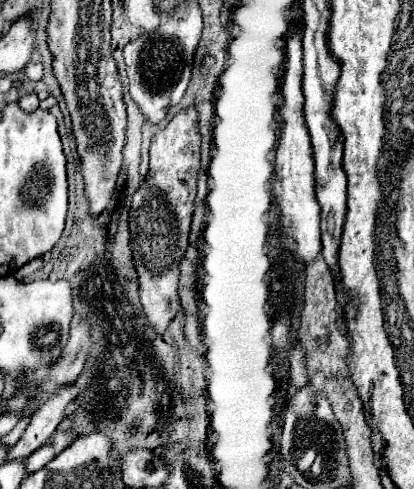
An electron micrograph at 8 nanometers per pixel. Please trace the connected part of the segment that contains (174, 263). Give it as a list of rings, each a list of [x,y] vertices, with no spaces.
[[[188,106],[180,110],[164,130],[154,134],[150,144],[148,174],[134,192],[128,210],[130,248],[140,284],[140,304],[146,324],[156,336],[168,328],[172,318],[182,308],[178,294],[180,260],[188,250],[188,234],[200,170],[200,142],[202,136],[198,130],[198,110],[196,106]]]

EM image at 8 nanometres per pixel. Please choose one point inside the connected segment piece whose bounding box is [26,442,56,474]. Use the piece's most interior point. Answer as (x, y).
(42, 456)

